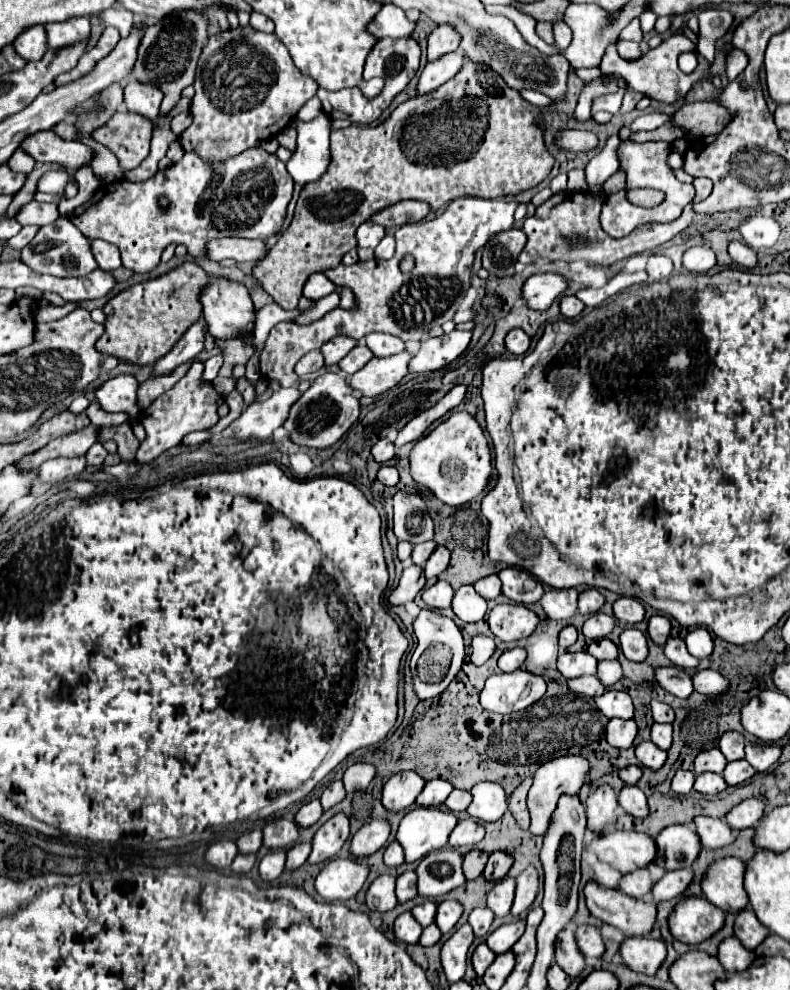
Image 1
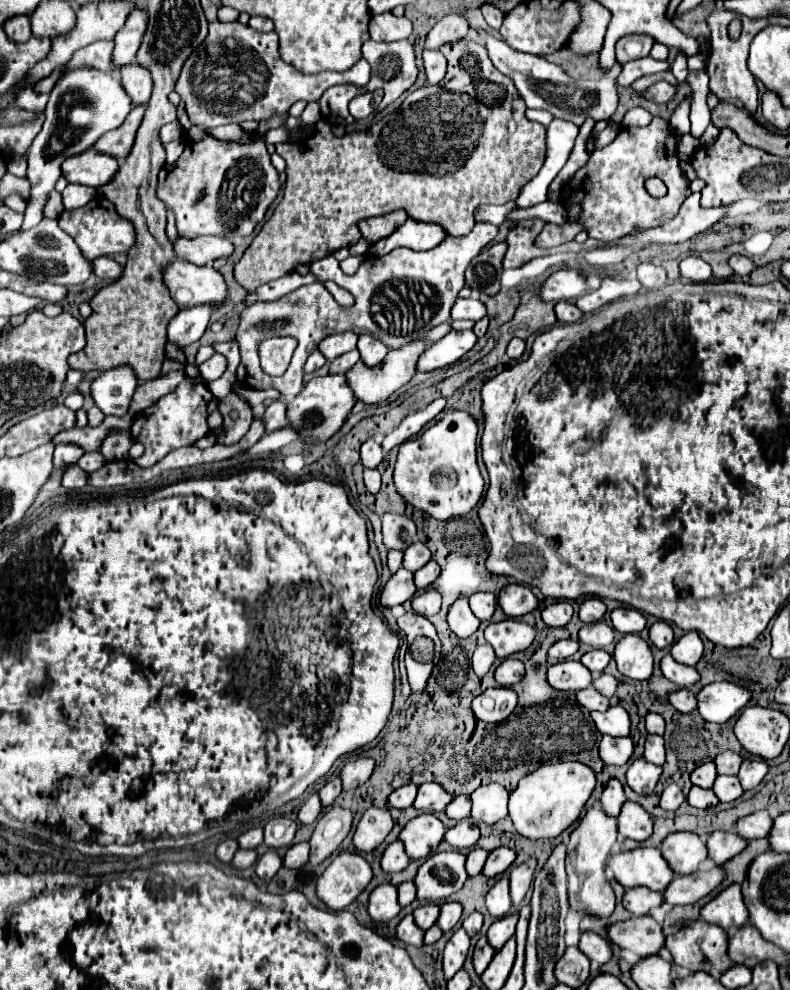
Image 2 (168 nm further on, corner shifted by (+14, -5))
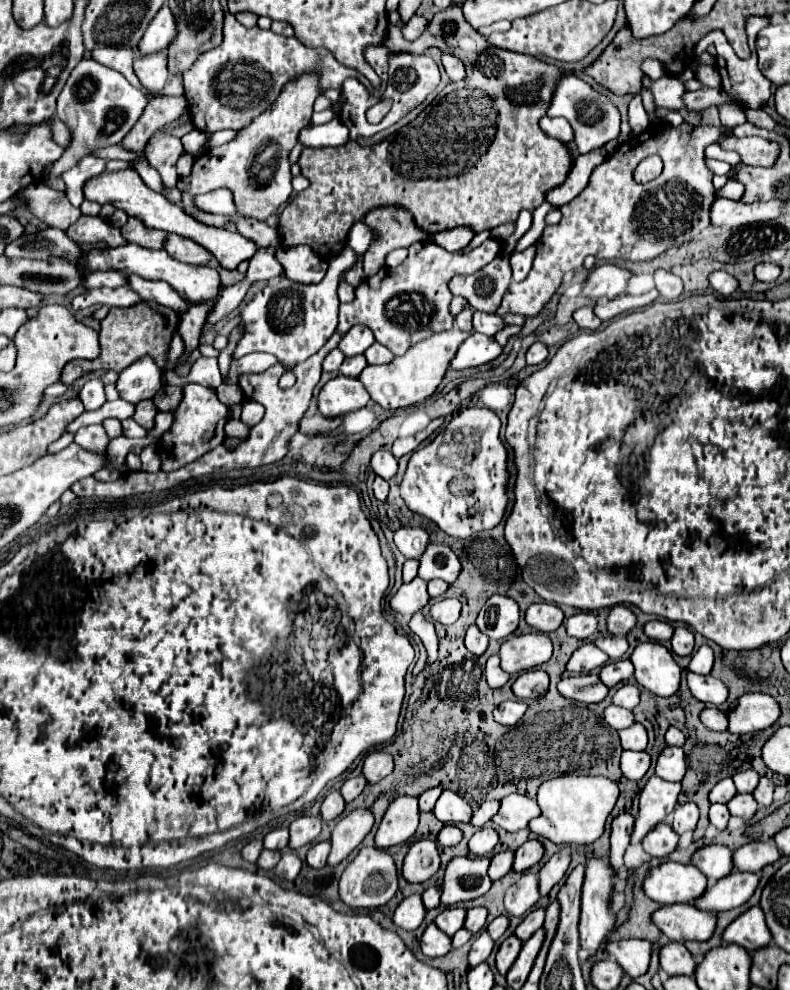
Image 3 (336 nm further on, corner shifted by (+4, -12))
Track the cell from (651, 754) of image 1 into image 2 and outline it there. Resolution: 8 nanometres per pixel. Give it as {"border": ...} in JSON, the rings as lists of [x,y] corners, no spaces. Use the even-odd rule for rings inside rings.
{"border":[[[636,759],[636,761],[632,761],[632,765],[626,773],[626,781],[634,793],[650,795],[650,793],[654,793],[654,787],[656,787],[660,775],[662,775],[662,767],[648,765],[648,761],[644,761],[644,759]]]}

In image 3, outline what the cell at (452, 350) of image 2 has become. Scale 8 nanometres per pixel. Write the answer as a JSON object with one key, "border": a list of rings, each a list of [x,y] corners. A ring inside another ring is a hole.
{"border":[[[470,334],[466,342],[460,344],[454,360],[450,362],[452,370],[462,370],[462,368],[472,368],[472,366],[480,366],[486,364],[490,360],[494,360],[498,354],[502,352],[502,346],[484,334]]]}

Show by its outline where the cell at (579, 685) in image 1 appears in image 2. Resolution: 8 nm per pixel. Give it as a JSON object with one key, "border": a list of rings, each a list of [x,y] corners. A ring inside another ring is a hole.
{"border":[[[594,687],[580,689],[580,691],[576,691],[576,695],[578,695],[580,705],[584,705],[588,711],[602,711],[602,713],[604,713],[604,711],[610,707],[608,697],[600,695]]]}

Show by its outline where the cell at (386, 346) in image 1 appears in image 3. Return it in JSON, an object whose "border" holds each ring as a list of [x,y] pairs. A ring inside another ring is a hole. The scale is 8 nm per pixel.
{"border":[[[374,342],[374,344],[364,352],[364,356],[366,356],[368,364],[388,364],[390,360],[394,360],[394,354],[392,354],[386,346],[382,346],[382,344],[378,344],[378,342]]]}

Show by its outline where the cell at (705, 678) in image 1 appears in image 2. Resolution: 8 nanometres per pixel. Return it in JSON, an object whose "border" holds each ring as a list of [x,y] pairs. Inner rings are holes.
{"border":[[[728,681],[706,685],[696,697],[698,713],[710,723],[726,723],[752,701],[752,693],[748,689]]]}

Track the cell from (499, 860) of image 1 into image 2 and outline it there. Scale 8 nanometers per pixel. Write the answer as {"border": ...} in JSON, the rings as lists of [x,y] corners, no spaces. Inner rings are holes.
{"border":[[[500,847],[488,855],[488,861],[486,861],[482,873],[486,877],[496,877],[496,875],[504,873],[514,863],[514,859],[516,859],[516,851],[508,849],[508,847]]]}

